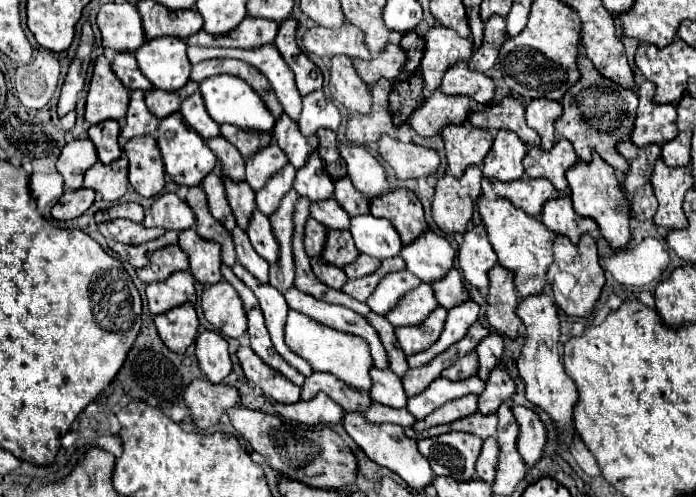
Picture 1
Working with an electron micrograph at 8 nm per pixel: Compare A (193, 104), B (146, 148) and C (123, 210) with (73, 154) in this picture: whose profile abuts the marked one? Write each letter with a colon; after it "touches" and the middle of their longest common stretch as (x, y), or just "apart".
A: apart
B: apart
C: apart

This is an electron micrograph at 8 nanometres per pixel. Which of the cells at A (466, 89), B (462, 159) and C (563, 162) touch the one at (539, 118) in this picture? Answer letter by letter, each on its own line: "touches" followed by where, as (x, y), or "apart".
A: apart
B: apart
C: touches (548, 149)

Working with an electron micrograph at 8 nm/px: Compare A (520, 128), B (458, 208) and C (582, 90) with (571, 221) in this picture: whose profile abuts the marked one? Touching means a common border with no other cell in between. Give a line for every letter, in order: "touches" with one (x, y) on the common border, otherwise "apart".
A: apart
B: apart
C: apart

